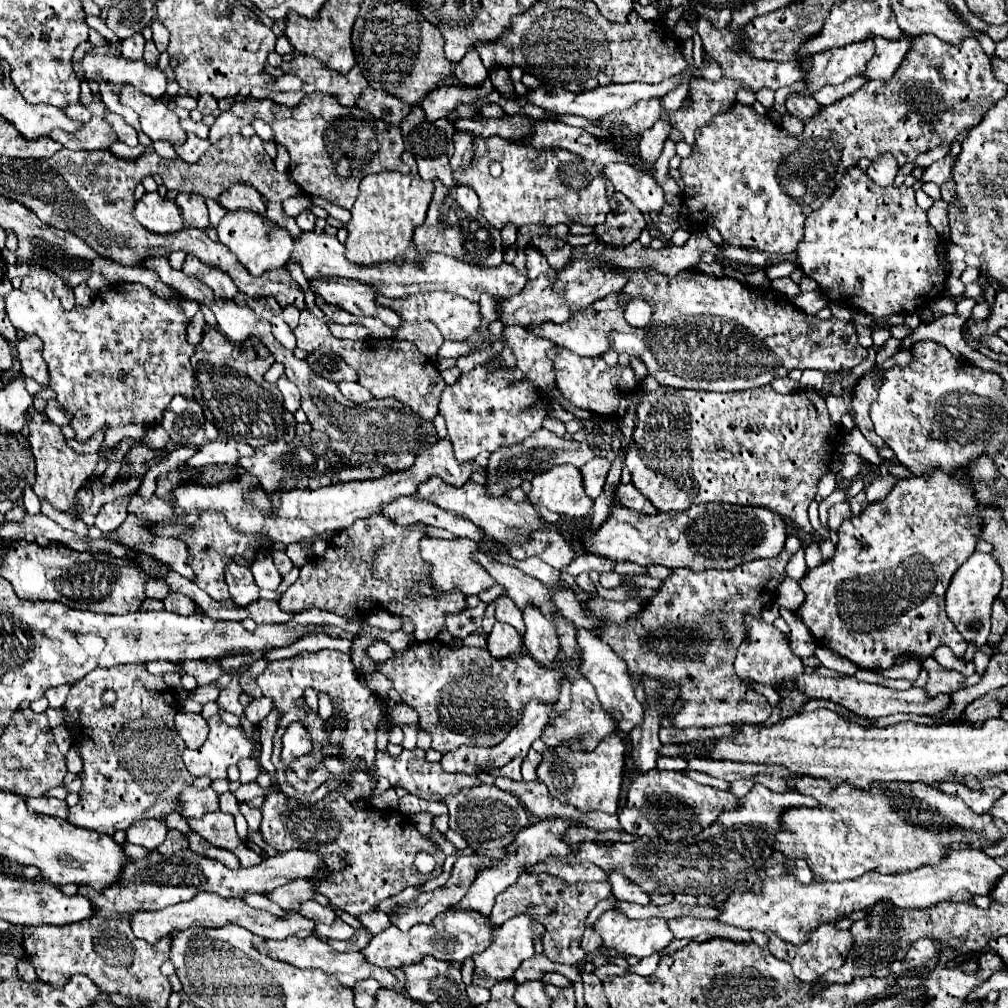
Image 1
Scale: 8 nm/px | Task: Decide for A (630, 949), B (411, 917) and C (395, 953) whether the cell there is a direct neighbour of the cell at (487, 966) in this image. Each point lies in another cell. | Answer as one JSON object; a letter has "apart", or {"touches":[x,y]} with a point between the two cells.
{"A":"apart","B":"apart","C":{"touches":[488,945]}}

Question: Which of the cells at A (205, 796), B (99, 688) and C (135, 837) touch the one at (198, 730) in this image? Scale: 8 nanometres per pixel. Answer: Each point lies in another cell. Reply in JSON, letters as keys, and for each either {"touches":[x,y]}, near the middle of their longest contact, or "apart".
{"A":"apart","B":{"touches":[174,725]},"C":"apart"}

